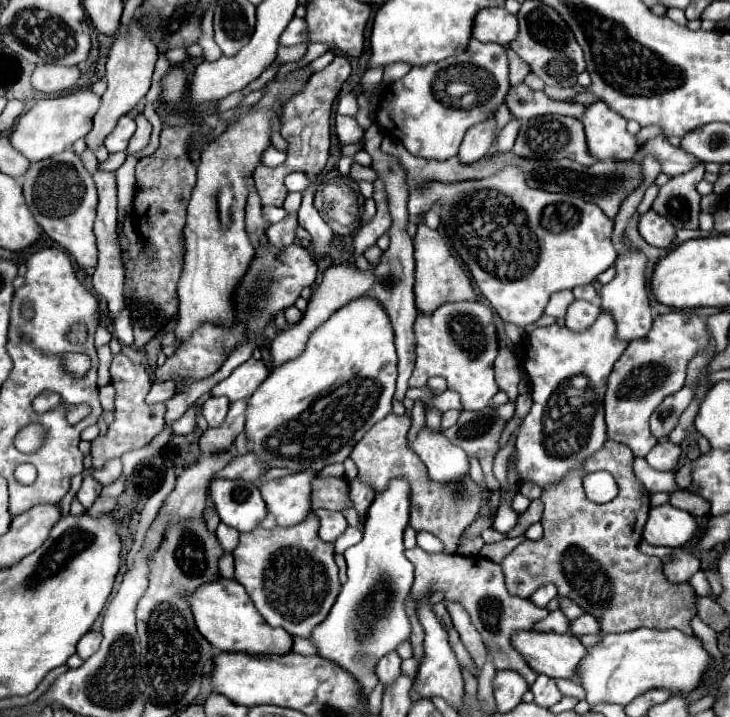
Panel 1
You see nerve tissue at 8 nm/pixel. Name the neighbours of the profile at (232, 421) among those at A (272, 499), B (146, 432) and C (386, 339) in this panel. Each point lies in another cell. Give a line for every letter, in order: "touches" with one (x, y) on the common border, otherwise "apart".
A: apart
B: apart
C: touches (244, 415)

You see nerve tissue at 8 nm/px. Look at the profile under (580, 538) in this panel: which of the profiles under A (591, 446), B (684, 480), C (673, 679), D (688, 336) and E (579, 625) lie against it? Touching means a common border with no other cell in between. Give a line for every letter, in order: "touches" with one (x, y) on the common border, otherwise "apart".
A: touches (576, 468)
B: apart
C: touches (650, 628)
D: touches (624, 444)
E: touches (595, 619)

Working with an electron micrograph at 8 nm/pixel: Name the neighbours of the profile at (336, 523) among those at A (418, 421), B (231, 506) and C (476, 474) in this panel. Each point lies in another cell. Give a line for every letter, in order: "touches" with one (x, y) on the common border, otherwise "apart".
A: apart
B: apart
C: apart

